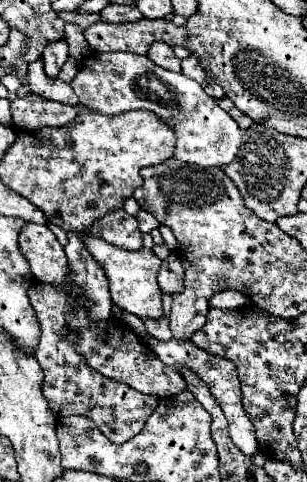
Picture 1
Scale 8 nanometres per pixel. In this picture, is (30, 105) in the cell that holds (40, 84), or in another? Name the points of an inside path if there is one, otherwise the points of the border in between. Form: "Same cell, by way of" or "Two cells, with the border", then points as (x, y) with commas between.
Two cells, with the border (31, 93), (38, 94), (39, 96), (42, 96), (43, 98), (48, 98), (49, 100), (56, 100), (61, 104), (78, 106)

